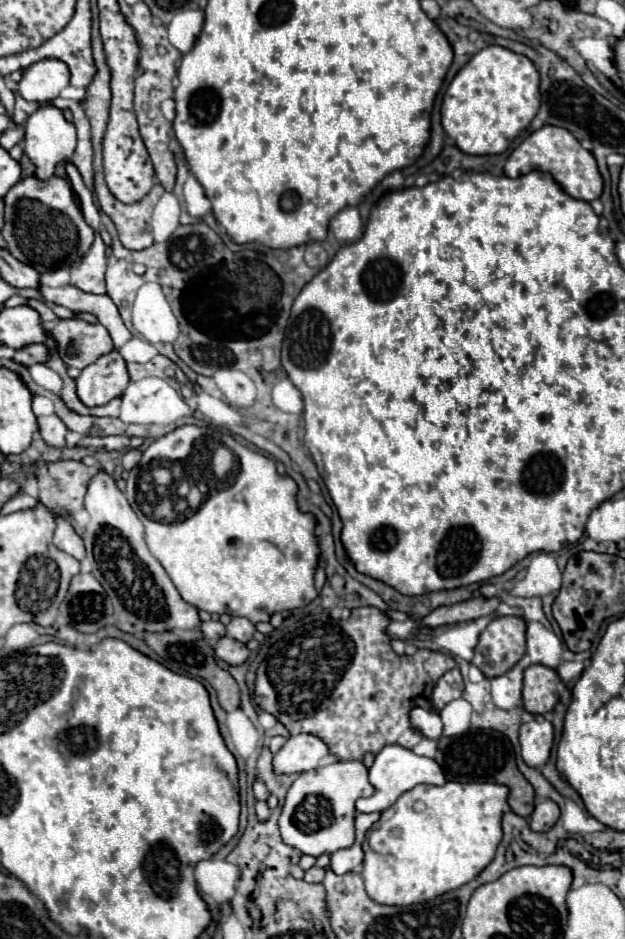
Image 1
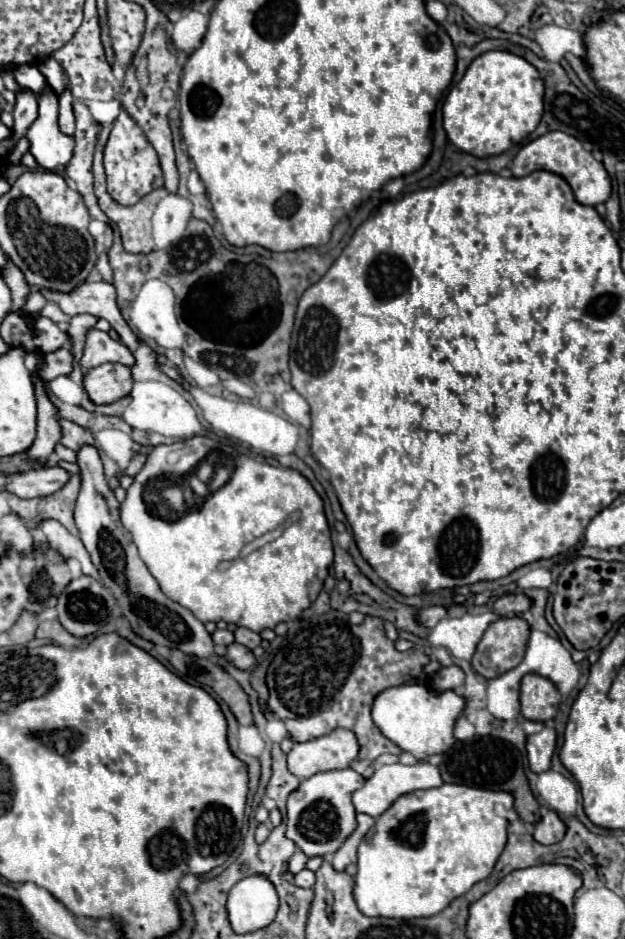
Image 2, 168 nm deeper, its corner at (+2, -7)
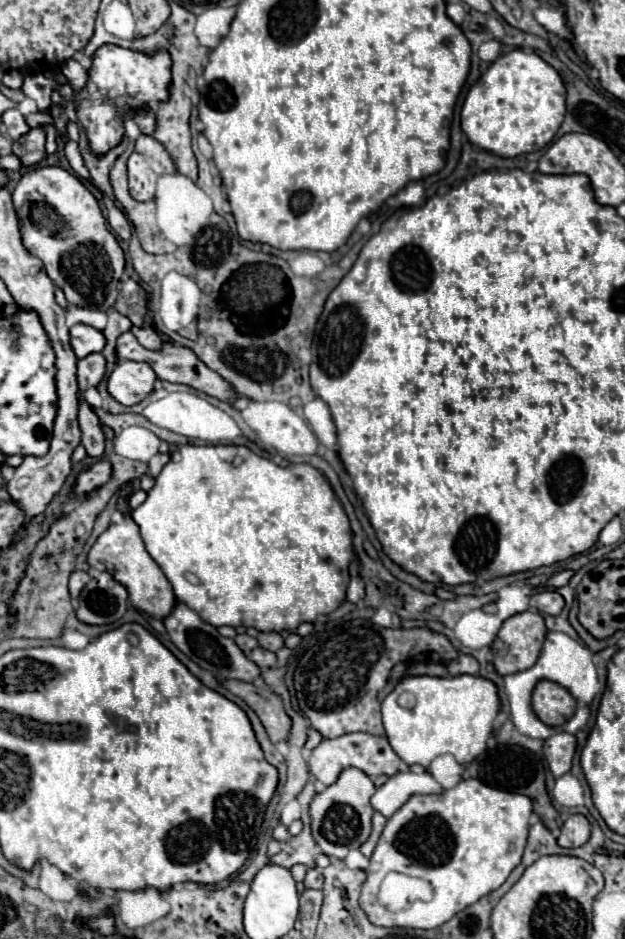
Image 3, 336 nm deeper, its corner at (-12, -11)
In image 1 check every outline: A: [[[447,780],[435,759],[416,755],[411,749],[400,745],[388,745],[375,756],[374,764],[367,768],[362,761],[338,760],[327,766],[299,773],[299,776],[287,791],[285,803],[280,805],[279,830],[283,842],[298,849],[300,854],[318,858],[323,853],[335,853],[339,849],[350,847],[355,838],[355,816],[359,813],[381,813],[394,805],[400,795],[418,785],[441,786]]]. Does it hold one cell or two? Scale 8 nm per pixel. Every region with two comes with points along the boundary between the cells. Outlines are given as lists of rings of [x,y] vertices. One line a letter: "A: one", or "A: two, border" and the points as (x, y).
A: two, border (369, 768), (368, 782), (373, 792), (360, 797), (354, 803), (357, 811)

